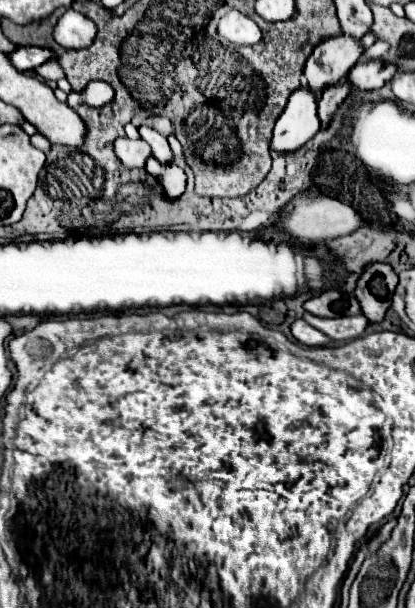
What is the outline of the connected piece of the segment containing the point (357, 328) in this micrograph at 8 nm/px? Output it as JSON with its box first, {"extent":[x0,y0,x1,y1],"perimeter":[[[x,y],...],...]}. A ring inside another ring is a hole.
{"extent":[303,312,367,340],"perimeter":[[[305,312],[303,320],[307,324],[313,324],[317,330],[327,334],[331,340],[353,340],[359,338],[365,328],[367,328],[367,318],[357,314],[357,316],[341,316],[341,318],[317,318],[309,312]]]}

